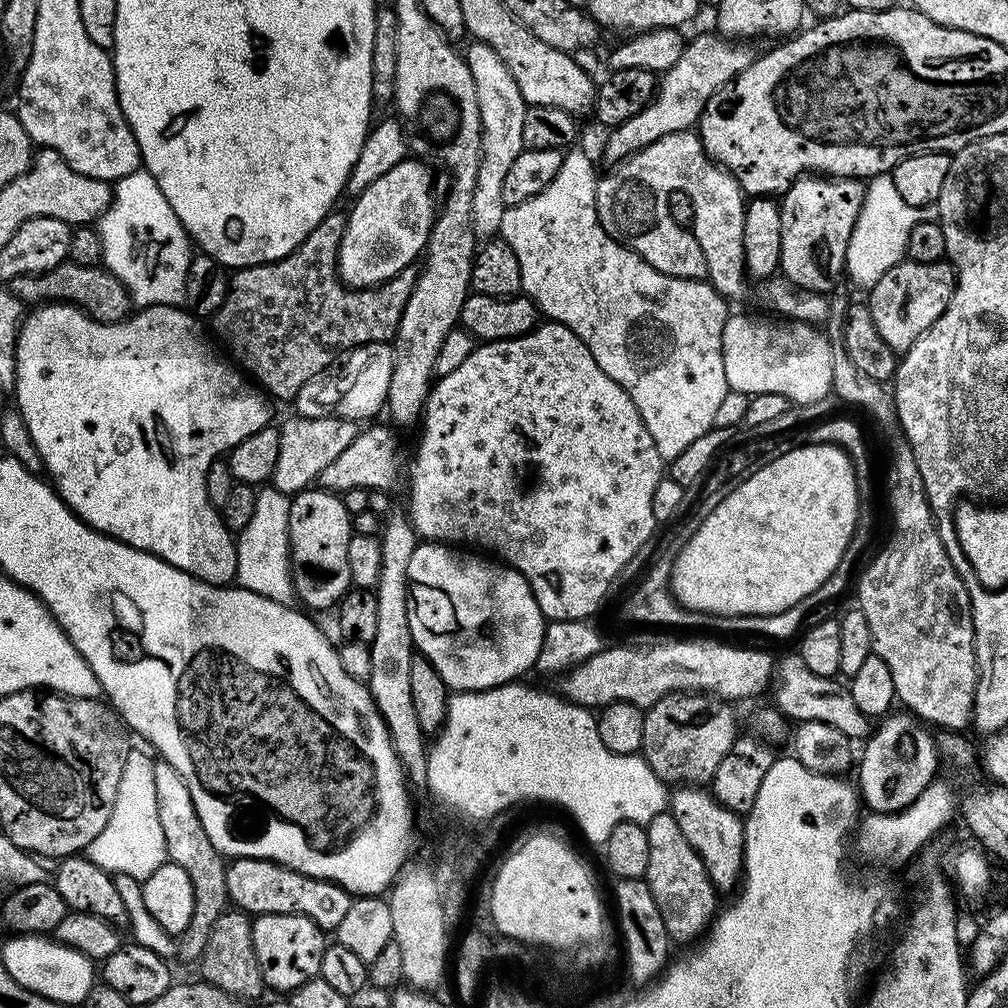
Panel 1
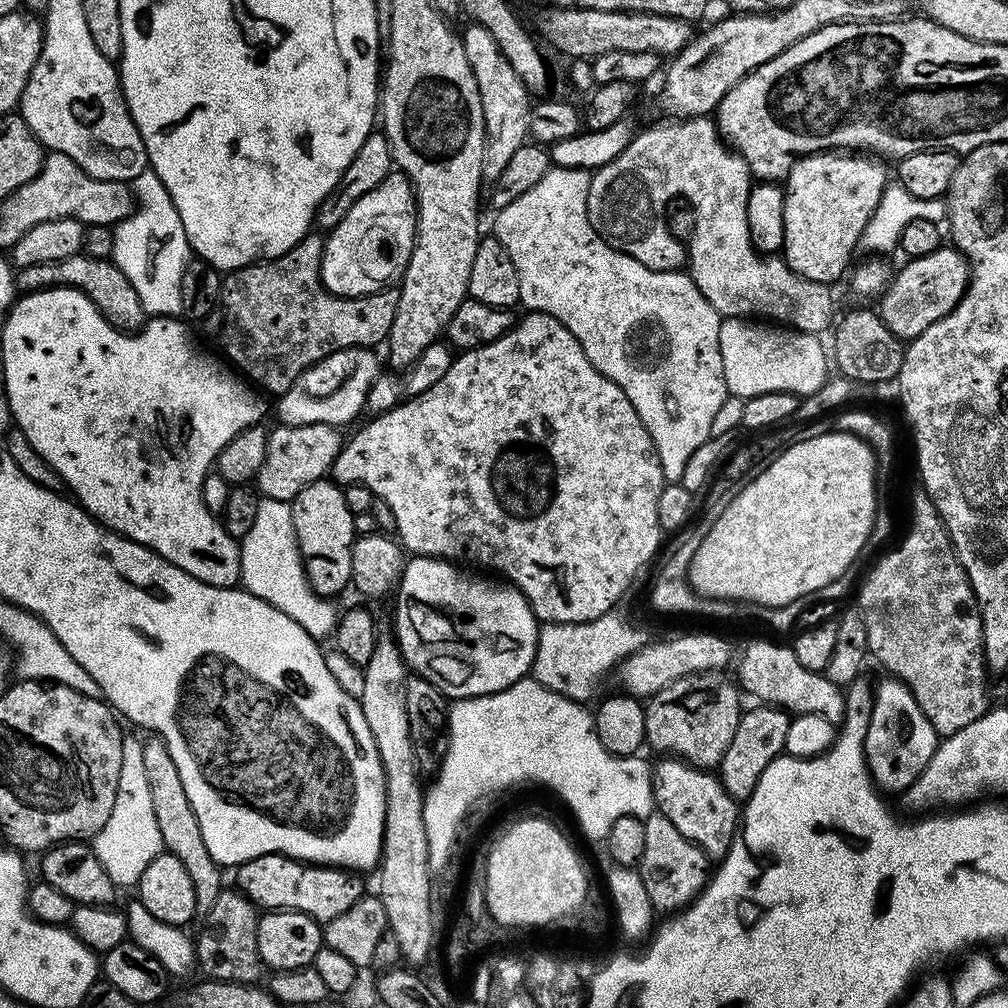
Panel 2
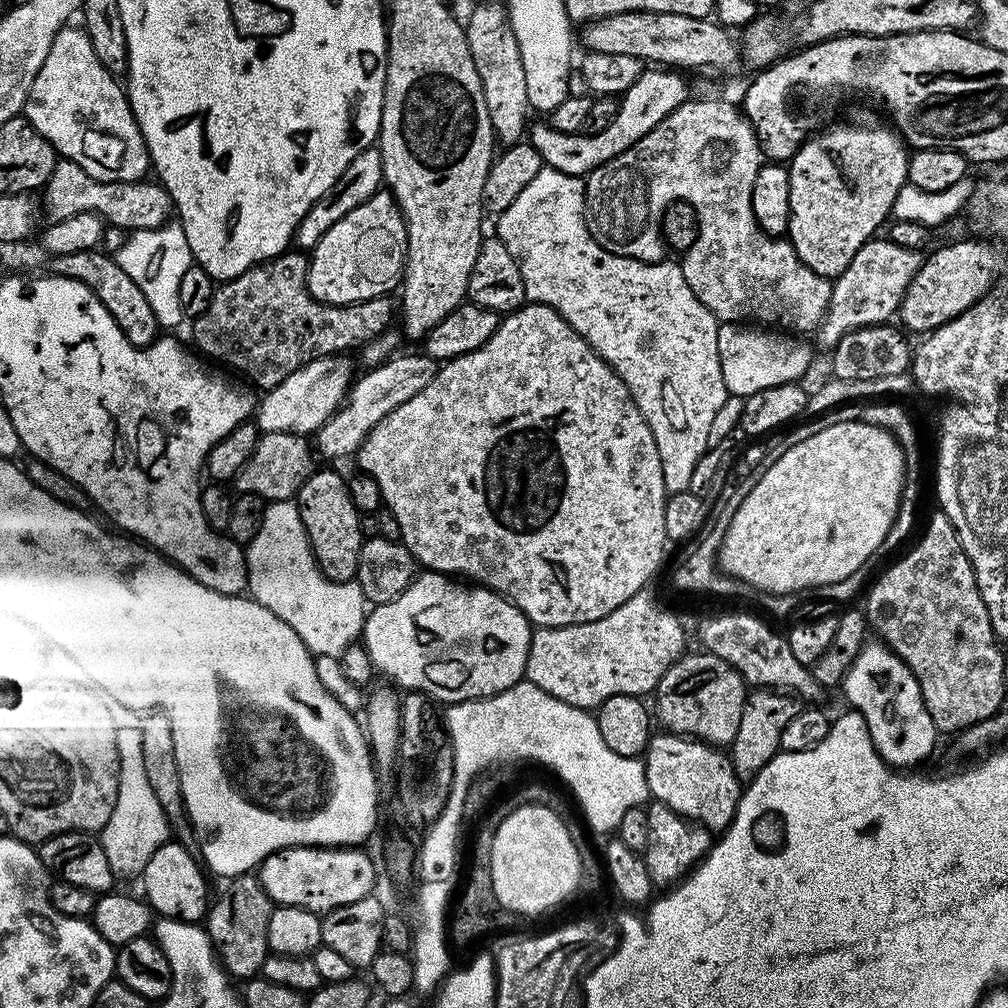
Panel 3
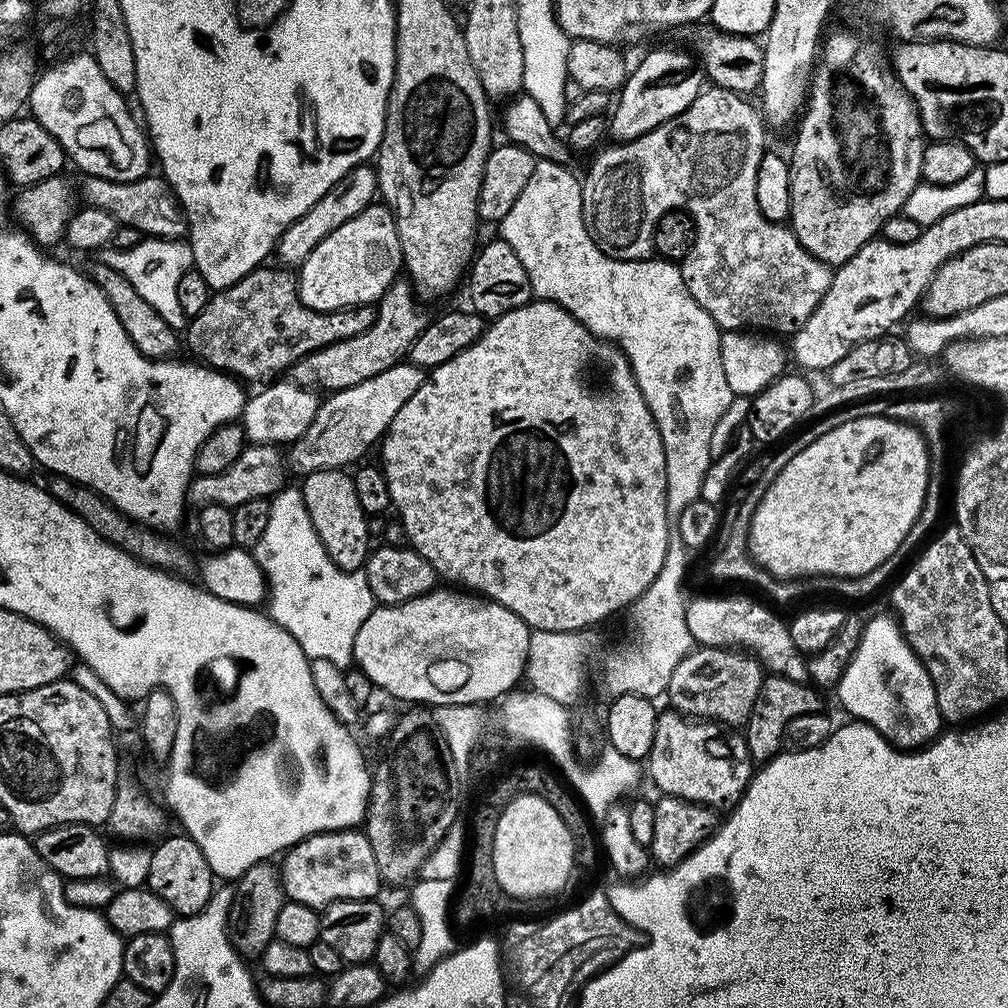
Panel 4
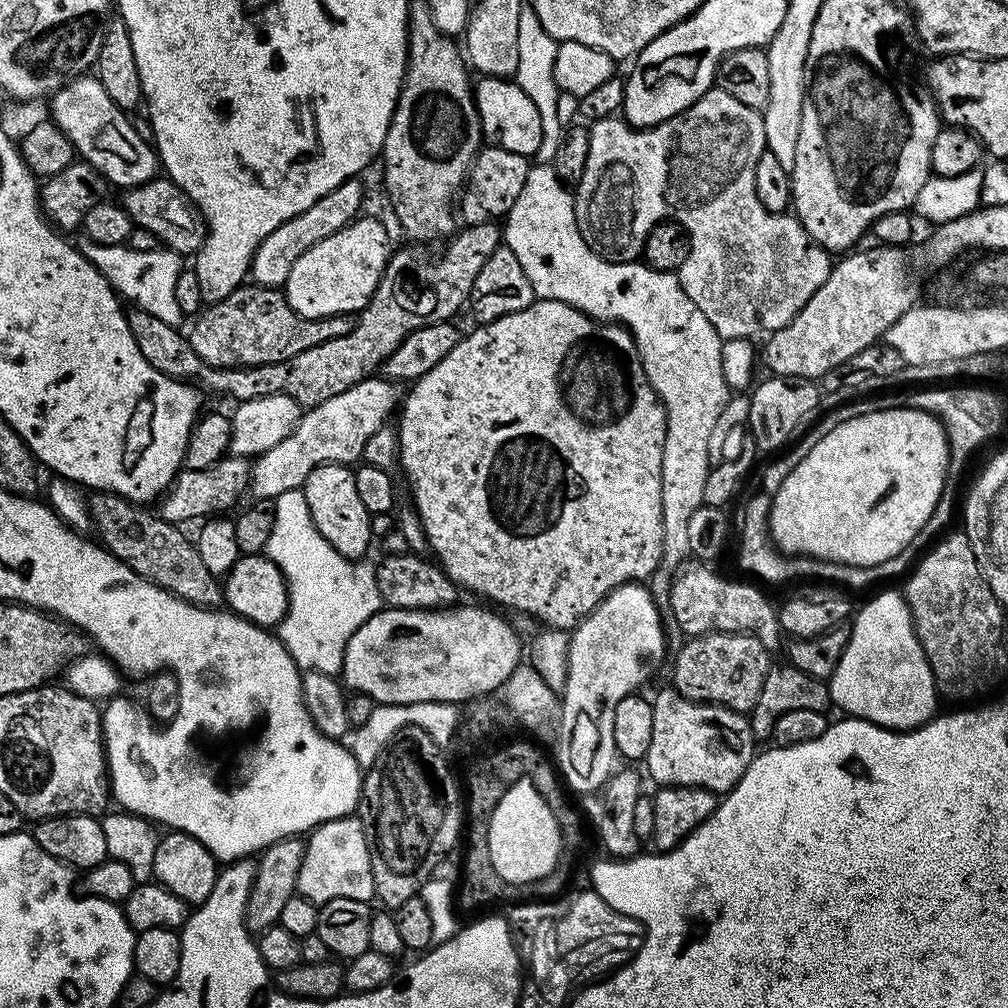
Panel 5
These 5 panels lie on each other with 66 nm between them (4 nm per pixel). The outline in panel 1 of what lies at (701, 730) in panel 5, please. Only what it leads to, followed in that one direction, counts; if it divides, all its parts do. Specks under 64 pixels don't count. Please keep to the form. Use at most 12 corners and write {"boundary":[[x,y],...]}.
{"boundary":[[700,786],[670,811],[716,890],[741,883],[744,820]]}

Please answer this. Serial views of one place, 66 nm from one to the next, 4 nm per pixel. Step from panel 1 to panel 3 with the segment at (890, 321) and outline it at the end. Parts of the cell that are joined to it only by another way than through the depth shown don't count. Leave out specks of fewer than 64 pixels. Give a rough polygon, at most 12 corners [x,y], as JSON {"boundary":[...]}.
{"boundary":[[956,240],[923,257],[898,313],[933,332],[991,293],[1000,260]]}

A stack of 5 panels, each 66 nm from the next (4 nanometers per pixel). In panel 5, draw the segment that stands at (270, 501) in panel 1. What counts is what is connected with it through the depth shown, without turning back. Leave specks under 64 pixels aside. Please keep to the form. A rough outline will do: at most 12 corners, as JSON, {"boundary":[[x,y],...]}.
{"boundary":[[301,489],[264,552],[288,588],[276,626],[298,668],[339,675],[381,611],[375,565],[318,534]]}

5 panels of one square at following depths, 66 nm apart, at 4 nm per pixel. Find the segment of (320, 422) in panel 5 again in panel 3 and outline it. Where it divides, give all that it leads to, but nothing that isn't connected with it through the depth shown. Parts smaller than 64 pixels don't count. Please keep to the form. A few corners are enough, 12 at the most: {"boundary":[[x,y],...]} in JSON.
{"boundary":[[393,355],[367,369],[318,431],[328,460],[426,390],[437,361]]}

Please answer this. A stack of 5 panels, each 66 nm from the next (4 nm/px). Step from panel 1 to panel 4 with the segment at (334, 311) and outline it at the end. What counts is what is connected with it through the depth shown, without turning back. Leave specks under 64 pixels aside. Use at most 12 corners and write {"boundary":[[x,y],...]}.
{"boundary":[[258,267],[187,321],[197,361],[272,382],[354,338],[372,306],[310,310]]}

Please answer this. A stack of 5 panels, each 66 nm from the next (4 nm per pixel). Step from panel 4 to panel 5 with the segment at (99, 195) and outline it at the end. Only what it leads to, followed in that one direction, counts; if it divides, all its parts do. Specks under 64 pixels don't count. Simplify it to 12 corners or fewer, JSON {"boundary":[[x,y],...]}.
{"boundary":[[173,180],[127,189],[122,207],[181,258],[204,244],[206,225]]}

